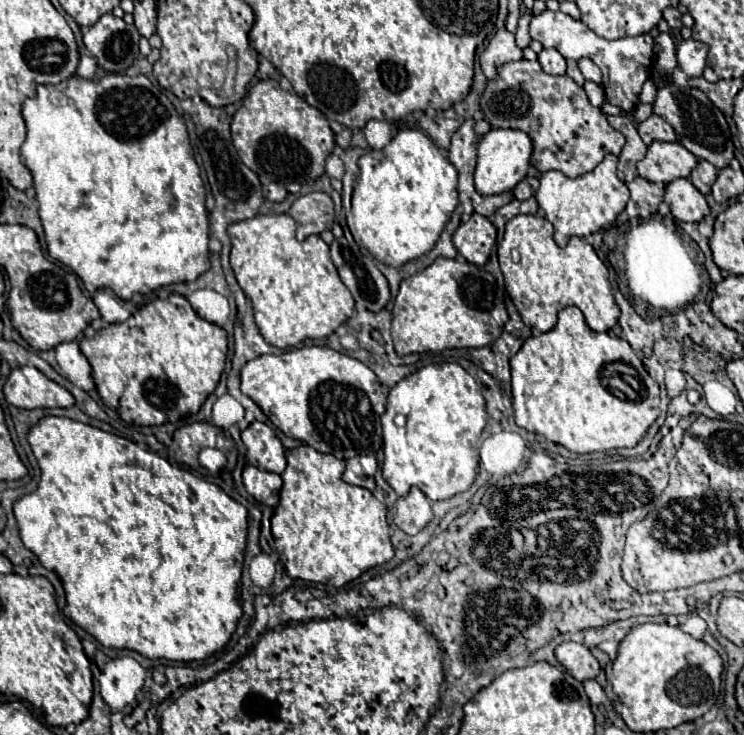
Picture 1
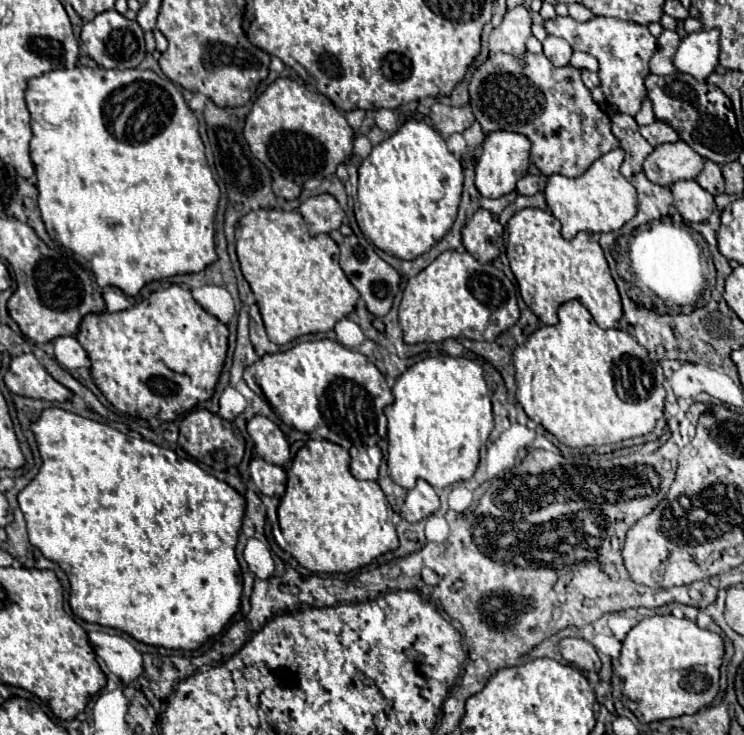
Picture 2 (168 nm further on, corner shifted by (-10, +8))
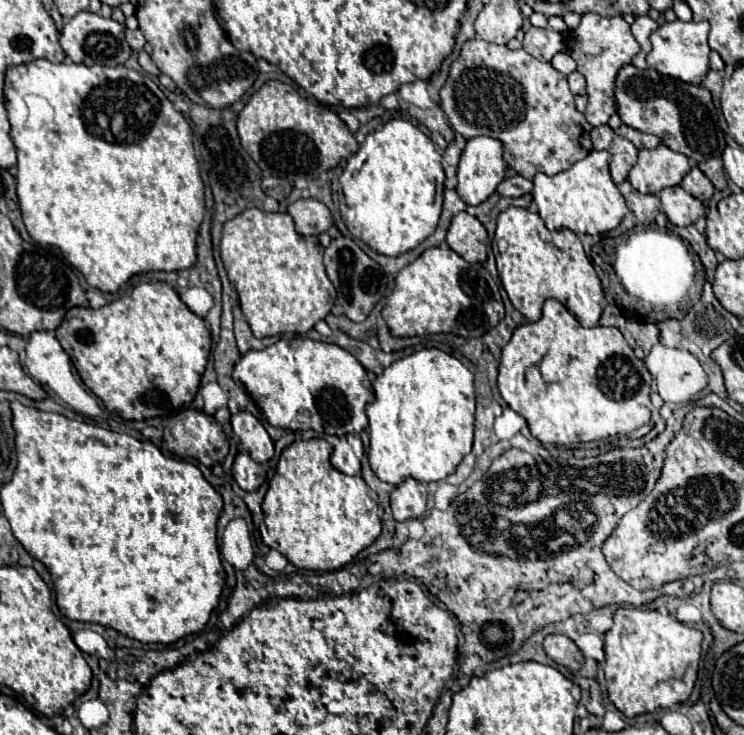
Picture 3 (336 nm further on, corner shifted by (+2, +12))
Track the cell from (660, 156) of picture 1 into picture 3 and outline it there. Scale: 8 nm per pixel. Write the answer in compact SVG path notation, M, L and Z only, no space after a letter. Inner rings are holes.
M660 144L654 150L638 152L638 162L630 170L628 182L638 192L658 194L664 188L678 186L680 180L690 172L690 168L692 164L684 154Z

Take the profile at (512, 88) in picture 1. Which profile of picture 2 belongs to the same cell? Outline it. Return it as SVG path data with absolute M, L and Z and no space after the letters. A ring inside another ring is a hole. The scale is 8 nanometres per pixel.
M526 52L524 64L520 64L520 60L512 54L490 54L490 58L474 70L470 82L470 106L476 120L482 124L484 132L512 130L528 136L532 142L530 158L546 176L552 176L554 172L560 172L568 178L582 176L592 166L592 162L620 146L620 140L612 136L612 124L608 114L592 100L590 90L584 86L580 78L580 72L572 66L552 66L552 62L544 54Z

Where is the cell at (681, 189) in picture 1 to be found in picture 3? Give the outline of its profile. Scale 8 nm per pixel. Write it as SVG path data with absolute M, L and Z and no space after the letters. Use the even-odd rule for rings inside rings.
M682 186L664 188L660 194L662 210L674 226L690 226L704 216L704 206L698 198L688 194Z

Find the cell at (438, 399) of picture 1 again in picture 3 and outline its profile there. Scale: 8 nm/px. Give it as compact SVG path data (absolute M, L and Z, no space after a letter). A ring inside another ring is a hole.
M428 348L392 362L372 386L376 400L366 406L366 414L370 420L368 460L374 474L394 486L408 476L420 482L450 476L472 450L476 409L472 372L454 356Z

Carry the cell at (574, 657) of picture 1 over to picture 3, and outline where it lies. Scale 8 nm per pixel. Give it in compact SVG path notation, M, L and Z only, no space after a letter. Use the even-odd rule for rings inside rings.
M548 634L544 638L544 650L546 654L560 666L568 668L570 672L578 672L584 666L584 656L578 650L578 646L562 634Z

